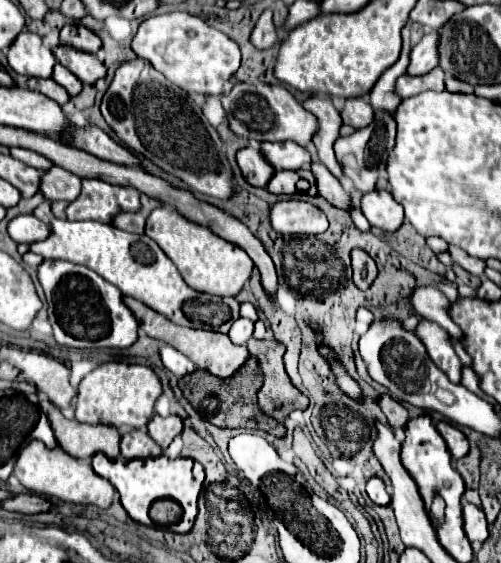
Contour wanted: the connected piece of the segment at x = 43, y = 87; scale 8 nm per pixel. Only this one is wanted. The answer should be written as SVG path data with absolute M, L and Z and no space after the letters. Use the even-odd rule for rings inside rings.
M30 78L30 80L28 80L28 88L36 90L36 92L40 92L40 94L52 98L52 100L56 100L58 104L68 102L68 96L66 96L64 88L60 88L60 86L58 86L54 80L50 80L50 78L48 78L48 80L42 80L42 78Z

